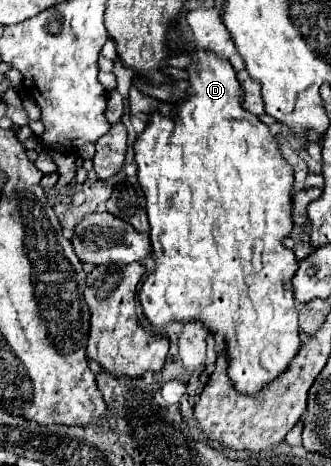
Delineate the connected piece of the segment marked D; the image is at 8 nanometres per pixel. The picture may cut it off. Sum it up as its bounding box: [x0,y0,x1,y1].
[134,48,302,396]

